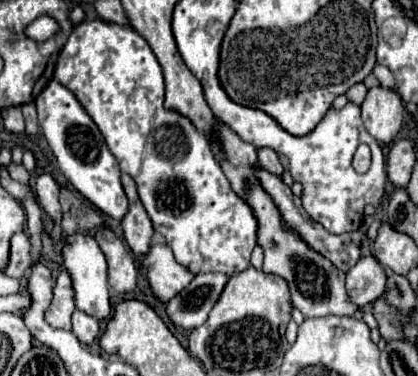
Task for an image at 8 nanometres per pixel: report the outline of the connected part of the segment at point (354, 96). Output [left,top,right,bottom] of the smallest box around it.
[345,83,367,105]

